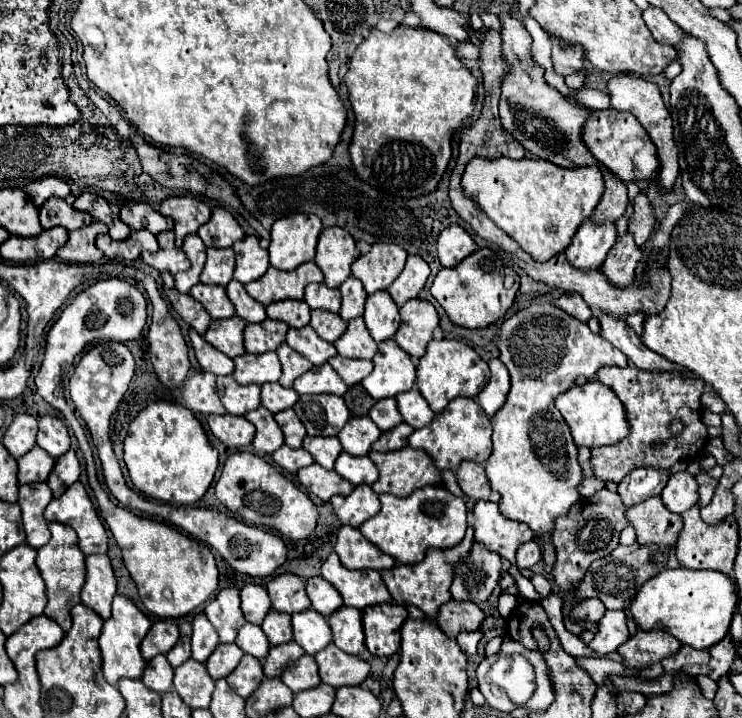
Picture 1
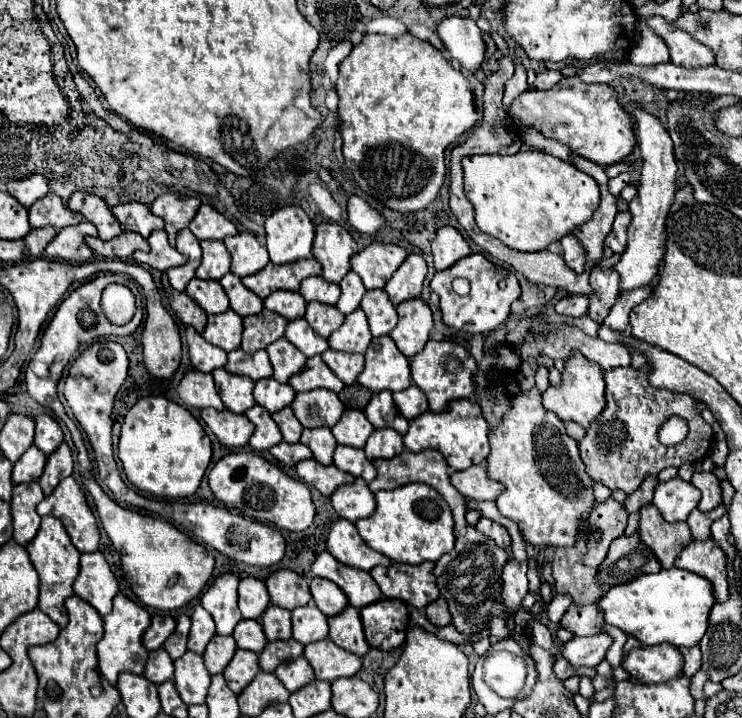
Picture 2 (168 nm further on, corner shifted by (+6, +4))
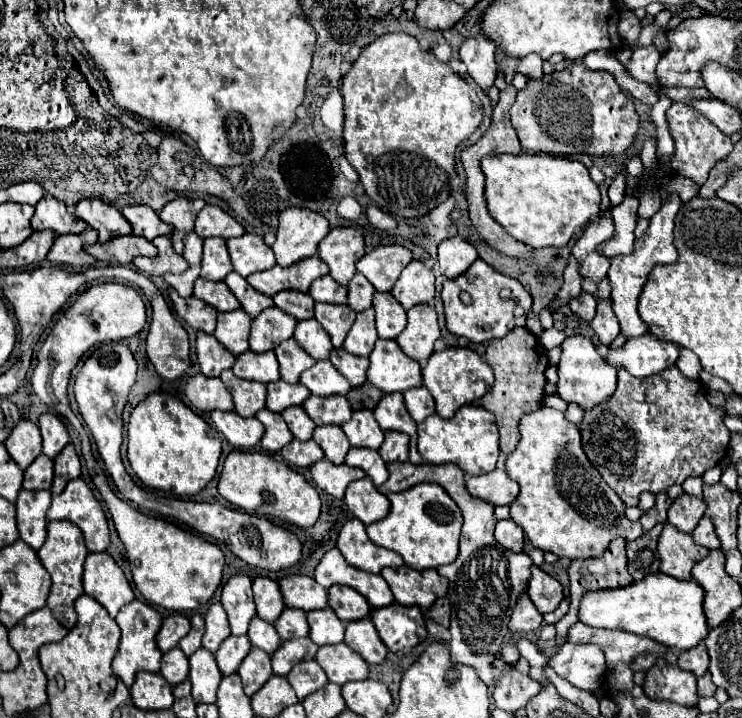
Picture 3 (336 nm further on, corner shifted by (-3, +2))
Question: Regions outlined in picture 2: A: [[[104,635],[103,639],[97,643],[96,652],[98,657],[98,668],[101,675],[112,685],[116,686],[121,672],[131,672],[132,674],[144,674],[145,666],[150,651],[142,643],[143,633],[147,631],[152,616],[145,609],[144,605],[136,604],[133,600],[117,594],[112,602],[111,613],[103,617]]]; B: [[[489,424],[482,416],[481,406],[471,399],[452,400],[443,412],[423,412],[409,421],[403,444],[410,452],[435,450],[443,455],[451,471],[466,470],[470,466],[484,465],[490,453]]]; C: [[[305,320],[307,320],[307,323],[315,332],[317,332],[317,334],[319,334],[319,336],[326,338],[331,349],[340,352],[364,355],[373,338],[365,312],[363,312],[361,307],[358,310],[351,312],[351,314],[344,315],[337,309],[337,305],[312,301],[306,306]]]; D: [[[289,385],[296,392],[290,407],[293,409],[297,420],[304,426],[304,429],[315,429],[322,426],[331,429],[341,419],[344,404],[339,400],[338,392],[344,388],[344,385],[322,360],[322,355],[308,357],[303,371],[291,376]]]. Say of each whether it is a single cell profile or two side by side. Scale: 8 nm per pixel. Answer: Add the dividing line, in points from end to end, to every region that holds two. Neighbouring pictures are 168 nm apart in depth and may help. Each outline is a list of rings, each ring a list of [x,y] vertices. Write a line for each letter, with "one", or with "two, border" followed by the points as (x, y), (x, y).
A: one
B: one
C: two, border (345, 315), (342, 323), (328, 338)
D: two, border (296, 393), (321, 387), (331, 389), (337, 393)

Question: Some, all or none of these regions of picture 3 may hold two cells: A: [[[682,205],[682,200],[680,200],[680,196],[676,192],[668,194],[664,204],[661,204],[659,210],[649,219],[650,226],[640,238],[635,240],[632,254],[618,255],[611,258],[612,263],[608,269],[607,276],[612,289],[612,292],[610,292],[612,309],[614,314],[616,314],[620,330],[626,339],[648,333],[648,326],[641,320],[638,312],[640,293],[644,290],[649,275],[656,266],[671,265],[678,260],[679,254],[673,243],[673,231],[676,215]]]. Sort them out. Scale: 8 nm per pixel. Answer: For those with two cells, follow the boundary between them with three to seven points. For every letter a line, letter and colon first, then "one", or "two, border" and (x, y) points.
A: one

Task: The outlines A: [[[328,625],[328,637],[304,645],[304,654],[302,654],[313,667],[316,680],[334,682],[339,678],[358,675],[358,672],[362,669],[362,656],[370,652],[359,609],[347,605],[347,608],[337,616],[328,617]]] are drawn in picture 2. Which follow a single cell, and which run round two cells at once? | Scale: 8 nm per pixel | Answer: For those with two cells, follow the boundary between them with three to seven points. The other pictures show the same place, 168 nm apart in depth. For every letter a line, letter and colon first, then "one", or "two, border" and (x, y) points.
A: two, border (327, 637), (340, 647), (361, 657)

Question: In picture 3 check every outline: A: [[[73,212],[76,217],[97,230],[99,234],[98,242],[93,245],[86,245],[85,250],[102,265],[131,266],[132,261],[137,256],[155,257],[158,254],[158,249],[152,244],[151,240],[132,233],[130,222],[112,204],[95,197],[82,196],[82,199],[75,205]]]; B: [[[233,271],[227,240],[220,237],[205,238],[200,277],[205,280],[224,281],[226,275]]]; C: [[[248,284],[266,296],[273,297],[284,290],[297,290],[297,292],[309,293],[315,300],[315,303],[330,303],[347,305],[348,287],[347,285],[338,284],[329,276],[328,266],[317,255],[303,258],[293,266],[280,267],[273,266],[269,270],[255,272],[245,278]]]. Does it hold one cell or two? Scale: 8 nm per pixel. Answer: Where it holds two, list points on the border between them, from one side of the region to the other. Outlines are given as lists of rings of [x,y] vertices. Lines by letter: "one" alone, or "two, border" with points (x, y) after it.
A: two, border (131, 233), (113, 237), (104, 243), (97, 243)
B: one
C: two, border (328, 275), (317, 277), (309, 285), (309, 292)

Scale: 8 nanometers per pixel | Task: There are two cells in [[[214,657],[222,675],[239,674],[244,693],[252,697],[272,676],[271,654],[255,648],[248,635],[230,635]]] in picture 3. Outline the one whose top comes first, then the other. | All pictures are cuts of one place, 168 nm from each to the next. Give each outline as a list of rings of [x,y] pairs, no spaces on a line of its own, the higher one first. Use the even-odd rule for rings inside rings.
[[[230,635],[218,647],[214,657],[222,675],[237,673],[242,660],[252,649],[252,643],[248,635],[233,636]]]
[[[252,647],[242,660],[237,674],[241,678],[244,693],[248,697],[252,697],[273,674],[271,654],[260,650],[260,648]]]

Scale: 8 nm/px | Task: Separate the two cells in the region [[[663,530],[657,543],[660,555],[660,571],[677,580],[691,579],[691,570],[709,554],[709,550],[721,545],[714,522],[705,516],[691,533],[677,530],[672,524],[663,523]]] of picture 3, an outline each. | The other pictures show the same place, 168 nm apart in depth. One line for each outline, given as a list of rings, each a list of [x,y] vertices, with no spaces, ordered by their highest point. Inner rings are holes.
[[[705,516],[701,518],[700,523],[696,525],[694,531],[691,532],[696,544],[705,546],[709,550],[719,549],[721,545],[715,531],[714,522],[711,518]]]
[[[667,521],[662,525],[657,543],[660,571],[677,580],[691,579],[692,567],[703,560],[709,551],[705,546],[696,544],[692,533],[680,532]]]

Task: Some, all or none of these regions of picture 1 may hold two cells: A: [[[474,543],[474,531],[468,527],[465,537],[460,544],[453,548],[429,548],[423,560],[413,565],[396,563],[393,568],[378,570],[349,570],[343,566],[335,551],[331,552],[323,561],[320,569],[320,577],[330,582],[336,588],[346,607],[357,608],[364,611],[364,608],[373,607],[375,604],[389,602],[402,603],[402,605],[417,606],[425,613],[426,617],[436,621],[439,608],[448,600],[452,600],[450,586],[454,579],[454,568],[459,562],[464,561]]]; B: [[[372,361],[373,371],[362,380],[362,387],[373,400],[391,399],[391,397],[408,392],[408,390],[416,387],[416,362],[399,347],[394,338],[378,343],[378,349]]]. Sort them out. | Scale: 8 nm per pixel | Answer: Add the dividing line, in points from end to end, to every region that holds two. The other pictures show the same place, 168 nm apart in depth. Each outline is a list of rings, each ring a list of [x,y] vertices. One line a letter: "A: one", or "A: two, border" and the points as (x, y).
A: two, border (380, 571), (380, 576), (393, 601)
B: one

